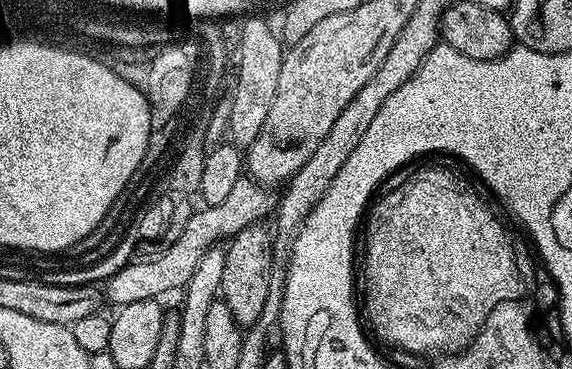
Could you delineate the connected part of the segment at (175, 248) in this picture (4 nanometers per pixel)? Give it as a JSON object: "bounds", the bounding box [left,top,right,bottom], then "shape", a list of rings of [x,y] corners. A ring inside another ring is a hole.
{"bounds":[103,177,279,309],"shape":[[[243,177],[235,181],[231,193],[217,207],[202,206],[185,223],[181,236],[170,245],[166,251],[158,253],[154,259],[141,259],[130,261],[125,267],[119,269],[111,276],[103,287],[106,300],[114,303],[114,308],[120,309],[131,305],[131,301],[160,300],[161,295],[168,291],[184,289],[191,281],[191,273],[199,265],[203,253],[207,249],[218,246],[222,241],[228,241],[239,234],[243,229],[260,224],[265,218],[274,214],[279,202],[276,194],[272,195],[268,186],[254,183],[252,179]],[[222,239],[222,240],[221,240]],[[138,261],[138,263],[137,263]]]}

